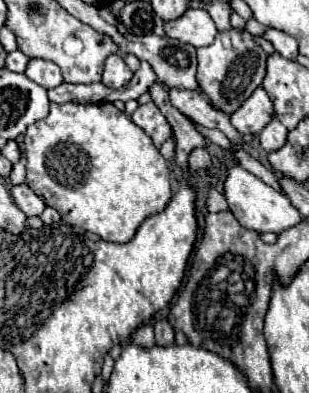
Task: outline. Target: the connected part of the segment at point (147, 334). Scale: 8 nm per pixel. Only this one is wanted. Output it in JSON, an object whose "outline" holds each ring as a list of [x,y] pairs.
{"outline":[[[147,324],[147,326],[141,326],[137,328],[137,332],[133,334],[133,344],[141,346],[141,348],[151,348],[155,346],[155,336],[153,336],[153,328]]]}

